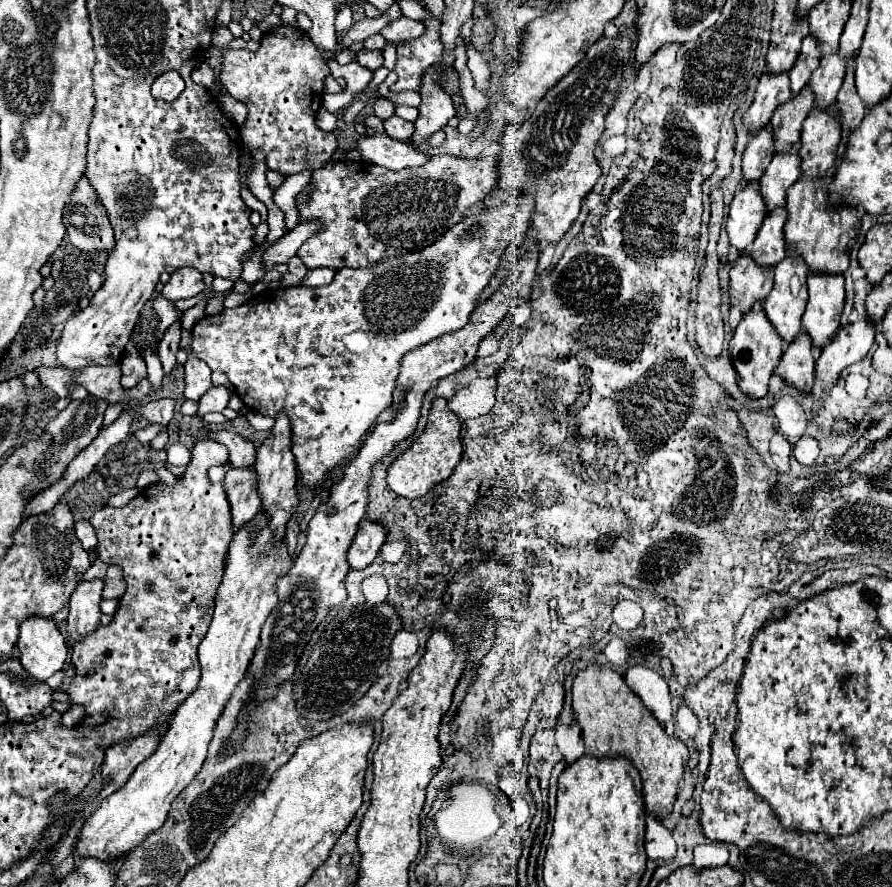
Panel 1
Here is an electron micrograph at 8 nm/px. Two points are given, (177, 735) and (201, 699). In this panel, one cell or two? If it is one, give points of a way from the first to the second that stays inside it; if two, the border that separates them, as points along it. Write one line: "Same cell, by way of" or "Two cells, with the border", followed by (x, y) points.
Same cell, by way of (183, 717)

